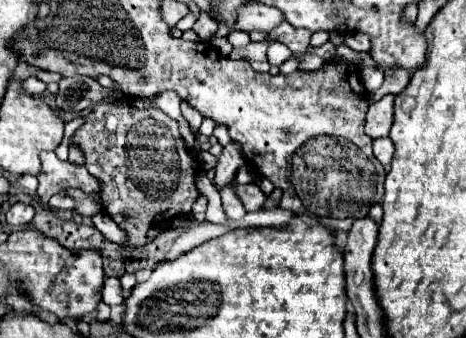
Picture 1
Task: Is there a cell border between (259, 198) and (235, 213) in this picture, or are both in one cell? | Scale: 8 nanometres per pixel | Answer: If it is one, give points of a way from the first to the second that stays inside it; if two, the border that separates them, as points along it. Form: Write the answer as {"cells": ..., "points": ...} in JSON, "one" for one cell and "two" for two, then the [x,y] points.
{"cells":"two","points":[[231,185],[247,212]]}

